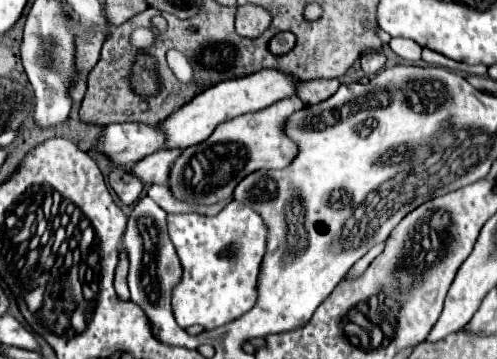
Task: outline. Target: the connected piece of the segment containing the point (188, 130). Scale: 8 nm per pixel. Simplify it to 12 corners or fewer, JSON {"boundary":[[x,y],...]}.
{"boundary":[[263,69],[199,93],[155,127],[165,149],[205,141],[219,123],[295,95]]}

